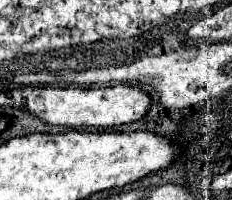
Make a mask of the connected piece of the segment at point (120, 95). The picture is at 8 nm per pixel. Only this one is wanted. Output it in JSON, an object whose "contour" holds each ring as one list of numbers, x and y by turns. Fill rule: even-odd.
{"contour":[[115,84,101,88,51,88,27,87,23,90,26,107,33,108,33,114,39,114,43,122,57,126,99,126,111,128,129,122,141,120,151,108,151,98,137,86],[39,90,39,92,37,92]]}

